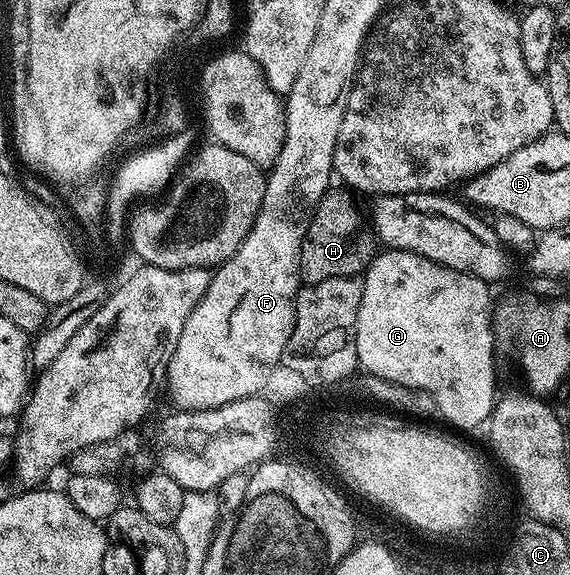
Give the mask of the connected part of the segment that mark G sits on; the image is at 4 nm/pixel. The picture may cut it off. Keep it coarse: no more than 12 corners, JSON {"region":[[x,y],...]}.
{"region":[[382,250],[359,365],[454,428],[494,411],[491,285]]}

